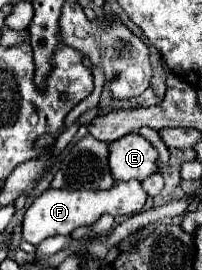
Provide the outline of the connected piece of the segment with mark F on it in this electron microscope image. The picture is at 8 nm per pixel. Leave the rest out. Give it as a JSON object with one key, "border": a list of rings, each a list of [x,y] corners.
{"border":[[[127,181],[113,185],[107,191],[65,191],[65,189],[47,189],[43,195],[35,197],[23,217],[23,239],[31,245],[39,245],[47,237],[69,235],[77,227],[95,223],[103,213],[113,217],[129,217],[143,209],[147,193],[141,189],[139,181]]]}

